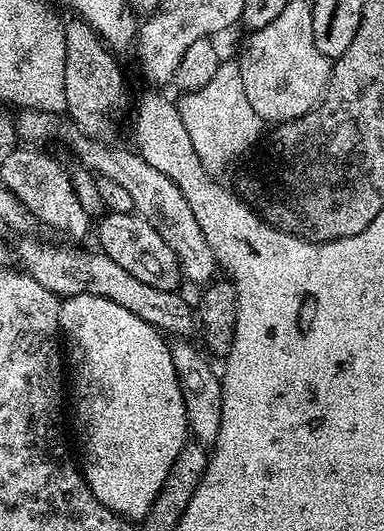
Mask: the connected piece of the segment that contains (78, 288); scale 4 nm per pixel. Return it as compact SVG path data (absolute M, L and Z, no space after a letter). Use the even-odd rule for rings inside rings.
M30 234L23 235L16 244L16 260L19 260L21 271L36 278L44 290L53 296L65 298L78 294L96 294L100 298L108 298L108 302L116 302L116 306L124 306L136 314L136 318L144 318L153 328L174 338L190 338L196 332L196 312L181 296L181 291L156 290L156 286L147 286L140 282L140 278L128 274L117 262L112 262L101 250L81 252L78 248L52 248L48 244L41 244L33 240ZM171 332L171 333L170 333ZM174 335L174 336L172 336Z

